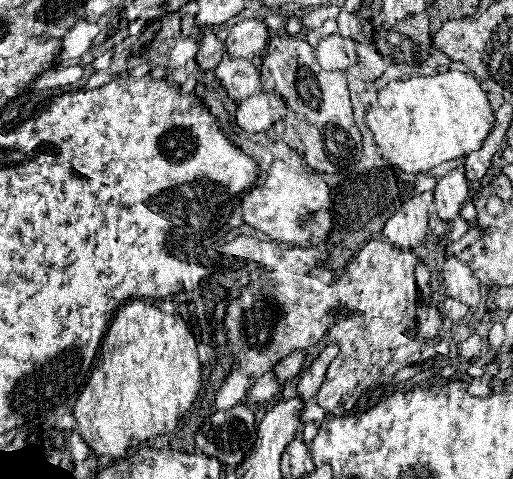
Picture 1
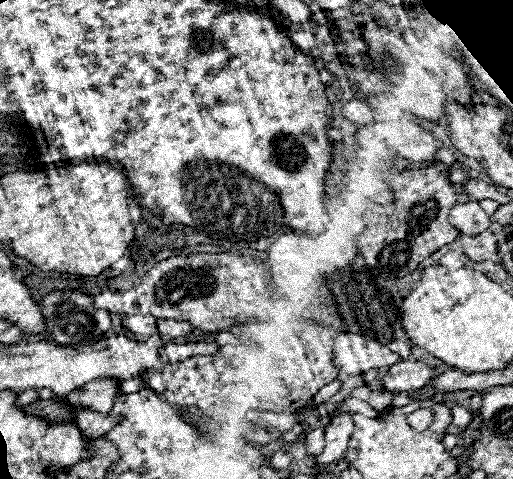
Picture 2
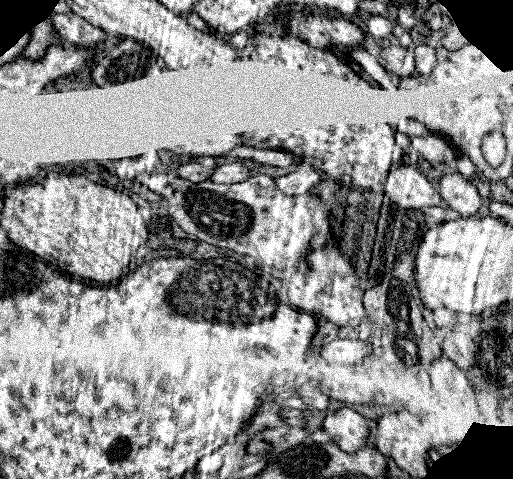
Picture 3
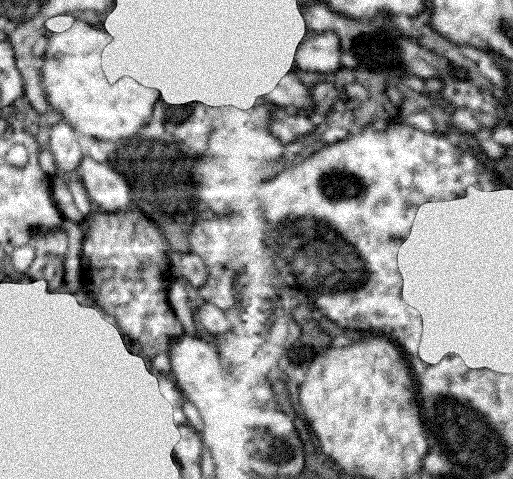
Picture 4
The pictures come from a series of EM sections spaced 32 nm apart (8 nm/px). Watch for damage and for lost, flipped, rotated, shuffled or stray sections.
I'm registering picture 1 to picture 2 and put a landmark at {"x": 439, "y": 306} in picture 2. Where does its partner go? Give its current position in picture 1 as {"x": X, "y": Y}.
{"x": 404, "y": 133}

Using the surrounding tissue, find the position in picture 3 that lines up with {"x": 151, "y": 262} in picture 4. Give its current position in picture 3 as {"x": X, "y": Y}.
{"x": 329, "y": 158}

